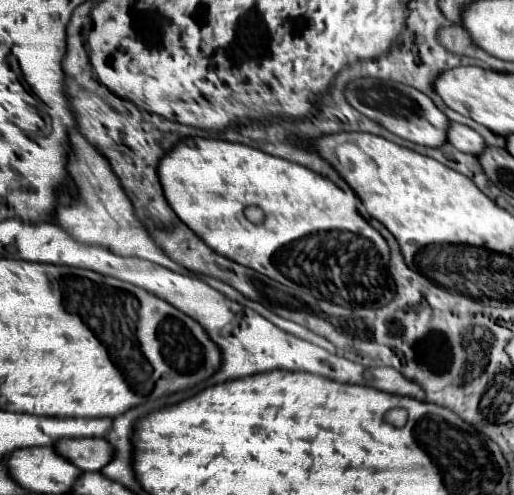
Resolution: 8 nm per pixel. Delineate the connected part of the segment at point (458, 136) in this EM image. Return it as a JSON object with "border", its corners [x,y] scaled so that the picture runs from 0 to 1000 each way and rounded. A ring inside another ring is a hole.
{"border":[[[877,244],[874,248],[874,261],[870,261],[870,285],[901,305],[901,309],[916,309],[916,313],[932,313],[940,301],[944,301],[944,285],[936,281],[936,273],[928,265],[920,265],[916,257],[909,253],[897,253],[897,248],[885,248]]]}

